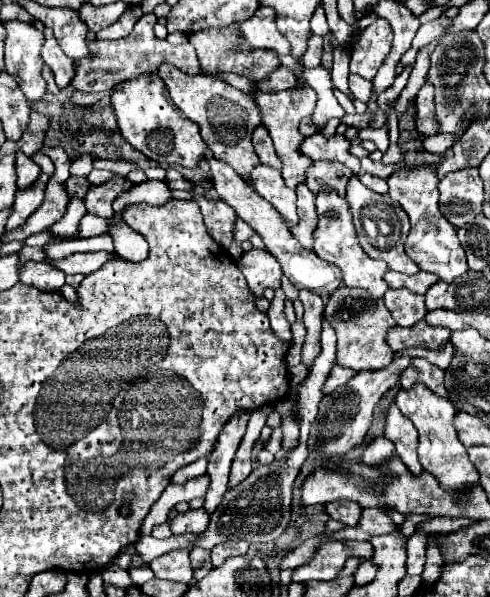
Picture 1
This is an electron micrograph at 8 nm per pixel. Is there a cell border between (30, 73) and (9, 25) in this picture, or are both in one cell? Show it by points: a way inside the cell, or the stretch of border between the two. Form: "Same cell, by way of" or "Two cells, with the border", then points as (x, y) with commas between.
Same cell, by way of (30, 66)

